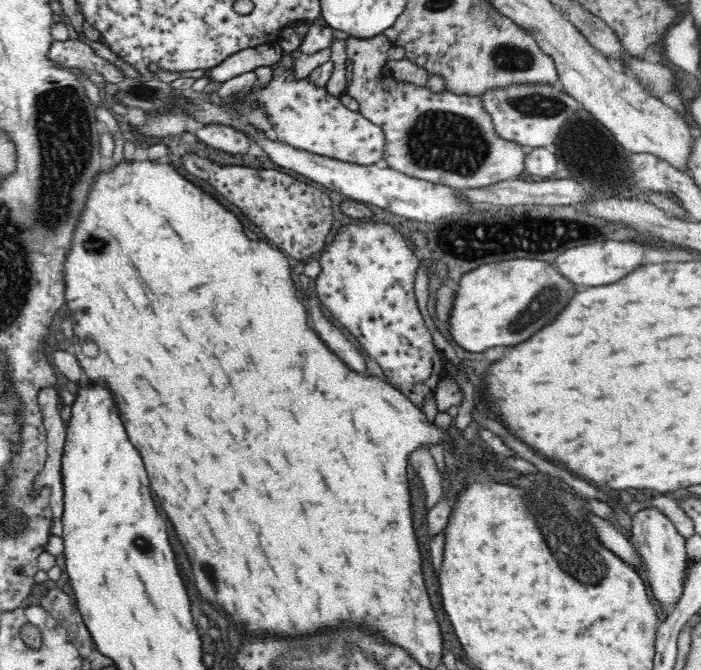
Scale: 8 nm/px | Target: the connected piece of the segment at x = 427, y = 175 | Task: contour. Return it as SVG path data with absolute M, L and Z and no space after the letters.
M382 32L377 35L372 35L368 38L358 38L350 35L343 40L345 42L345 51L349 62L352 64L352 74L353 81L351 85L347 87L347 94L352 96L357 102L359 112L364 118L368 119L372 124L375 124L384 135L384 146L382 153L381 164L392 170L406 174L416 179L424 179L433 183L438 183L441 185L446 185L452 189L461 188L482 188L483 186L488 186L491 184L496 184L497 182L515 178L518 174L525 170L524 168L524 156L526 155L526 148L520 144L515 144L514 142L508 142L507 140L502 140L495 132L492 126L492 121L488 113L481 107L480 99L478 96L470 95L460 95L459 93L450 91L439 91L432 92L432 90L426 86L418 86L416 84L406 84L404 81L399 81L392 79L391 77L384 76L384 65L388 63L388 50L394 45L390 39Z

